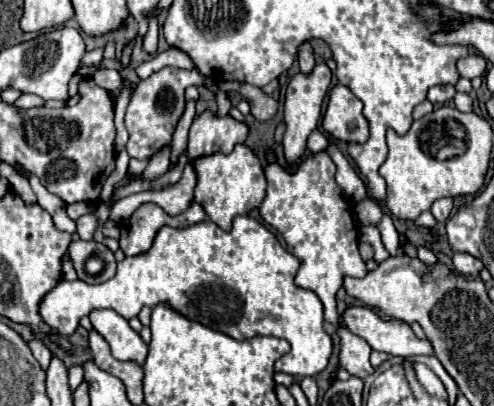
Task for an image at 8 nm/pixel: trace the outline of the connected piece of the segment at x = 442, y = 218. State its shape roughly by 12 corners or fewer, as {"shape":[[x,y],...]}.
{"shape":[[438,198],[430,212],[438,222],[446,222],[452,198]]}

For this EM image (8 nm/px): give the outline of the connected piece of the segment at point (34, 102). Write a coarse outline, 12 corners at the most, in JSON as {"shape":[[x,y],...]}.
{"shape":[[22,94],[12,106],[34,108],[44,100],[34,94]]}

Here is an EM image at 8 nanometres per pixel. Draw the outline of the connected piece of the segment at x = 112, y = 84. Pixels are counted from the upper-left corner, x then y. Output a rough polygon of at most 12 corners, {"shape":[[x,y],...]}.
{"shape":[[101,68],[95,83],[109,92],[118,88],[122,76],[117,70]]}

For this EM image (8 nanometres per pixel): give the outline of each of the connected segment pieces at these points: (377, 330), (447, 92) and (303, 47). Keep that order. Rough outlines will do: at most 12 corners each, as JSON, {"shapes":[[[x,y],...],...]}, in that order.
{"shapes":[[[368,306],[346,308],[340,326],[372,350],[408,358],[434,354],[406,322],[384,322]],[[452,84],[432,86],[428,100],[432,104],[444,104],[454,98]],[[310,42],[300,44],[298,62],[304,74],[314,68]]]}

